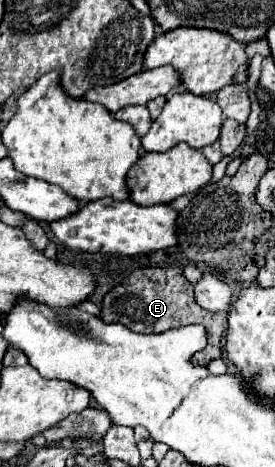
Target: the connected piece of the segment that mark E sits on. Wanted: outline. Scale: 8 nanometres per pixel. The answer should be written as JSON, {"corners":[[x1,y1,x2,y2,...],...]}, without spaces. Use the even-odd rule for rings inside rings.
{"corners":[[140,268,134,270,122,284,114,286,102,302,104,322,120,322,132,332,160,334,186,324,204,324,208,330,208,346,194,354,194,362,206,366,210,360,222,358,222,334,226,330,228,312,208,312,194,300,194,288,184,278,182,268]]}

